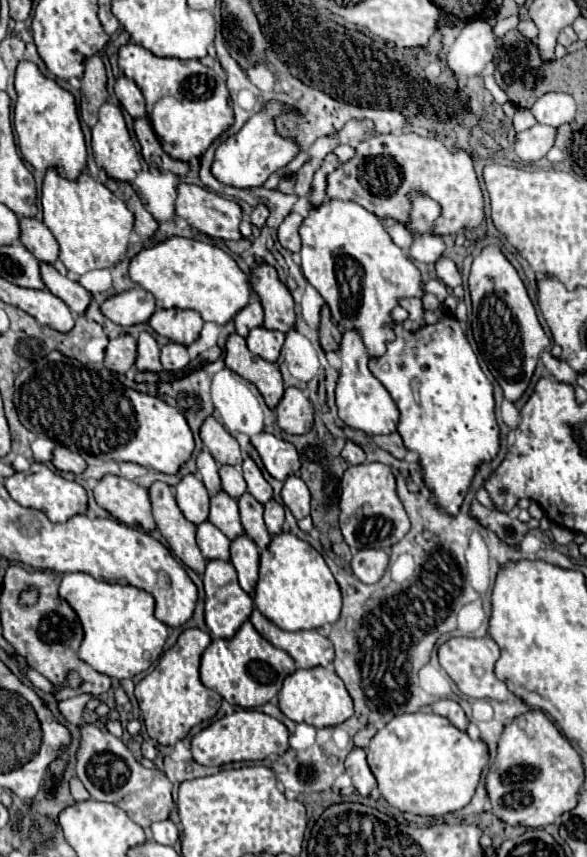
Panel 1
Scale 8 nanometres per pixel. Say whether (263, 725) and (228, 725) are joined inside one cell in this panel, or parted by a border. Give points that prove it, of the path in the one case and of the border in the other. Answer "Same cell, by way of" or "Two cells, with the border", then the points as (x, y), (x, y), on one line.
Same cell, by way of (245, 716)

